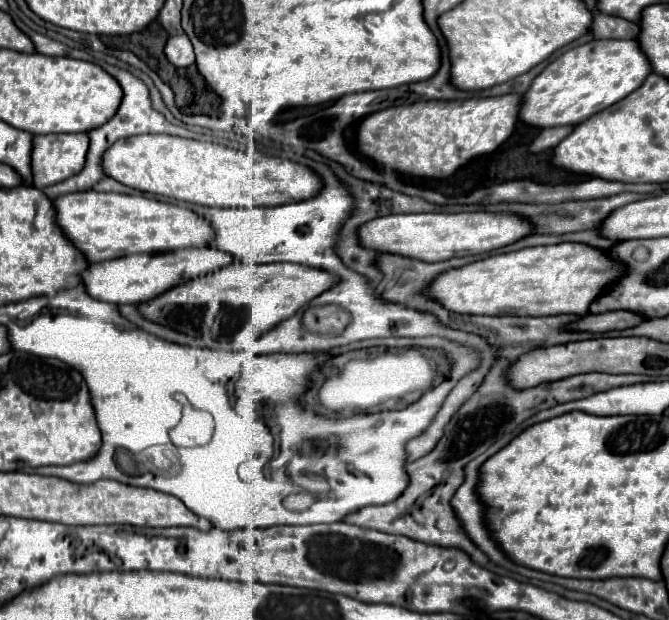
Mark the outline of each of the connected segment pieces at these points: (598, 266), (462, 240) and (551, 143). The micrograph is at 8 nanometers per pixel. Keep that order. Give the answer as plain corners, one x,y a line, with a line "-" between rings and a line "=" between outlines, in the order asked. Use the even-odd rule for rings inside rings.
560,243
548,247
528,247
504,255
492,255
462,267
448,269
424,289
432,301
440,301
448,311
460,315
554,315
572,313
585,316
590,303
604,293
604,289
620,279
624,267
606,253
580,245
-
574,309
574,311
552,311
=
416,213
376,217
358,229
358,241
364,249
434,263
488,253
526,237
528,233
532,233
532,225
512,213
=
552,127
552,129
544,129
528,147
530,153
540,153
546,149
556,147
568,133
572,131
572,127

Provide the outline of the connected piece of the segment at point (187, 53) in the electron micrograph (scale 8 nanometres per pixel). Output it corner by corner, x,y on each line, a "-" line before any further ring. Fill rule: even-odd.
174,35
166,43
166,59
176,67
176,69
186,69
194,65
194,49
192,43
186,35

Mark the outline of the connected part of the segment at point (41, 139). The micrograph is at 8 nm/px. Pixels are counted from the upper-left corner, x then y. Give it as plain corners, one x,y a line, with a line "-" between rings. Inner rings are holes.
86,133
76,135
34,135
32,139
32,181
36,189
44,189
48,185
54,185
58,181
64,181
80,171
80,165
84,165
88,151
88,137

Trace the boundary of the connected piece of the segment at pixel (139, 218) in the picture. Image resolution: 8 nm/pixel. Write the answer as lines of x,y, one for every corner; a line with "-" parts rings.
68,193
52,199
56,209
56,225
88,263
108,261
132,253
164,253
184,247
208,247
212,241
212,225
206,219
180,205
148,199
144,195
122,193

